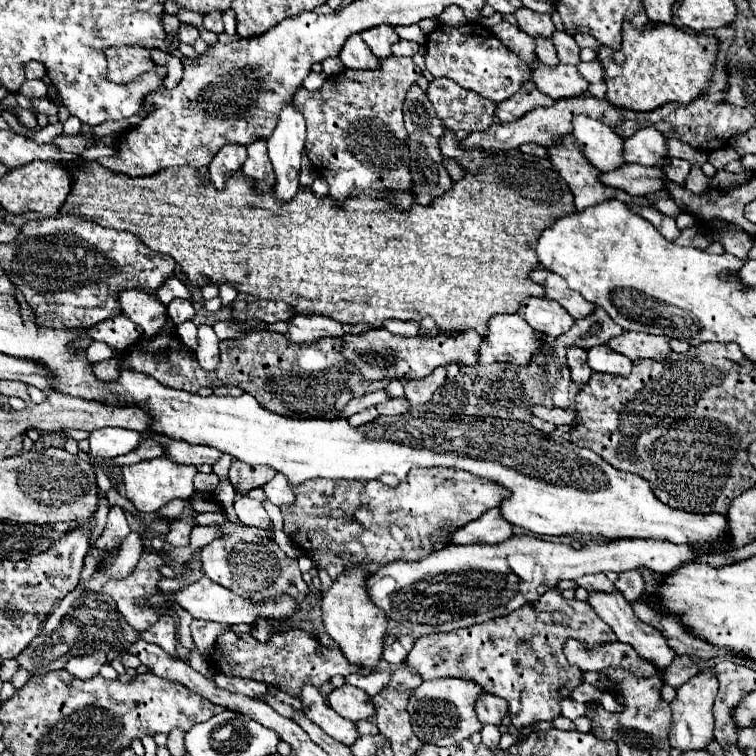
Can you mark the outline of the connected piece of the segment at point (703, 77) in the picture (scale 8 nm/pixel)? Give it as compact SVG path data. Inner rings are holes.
M624 21L622 47L618 51L598 47L596 59L604 67L604 81L608 85L606 99L610 103L632 111L652 111L670 101L686 105L704 93L716 59L716 39L702 33L690 35L666 23L650 23L644 29L636 29Z

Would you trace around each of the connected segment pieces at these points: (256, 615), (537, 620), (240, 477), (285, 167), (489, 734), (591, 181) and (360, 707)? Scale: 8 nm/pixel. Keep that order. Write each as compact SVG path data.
M198 579L192 585L182 587L176 597L174 597L194 619L206 619L206 621L218 621L218 623L230 623L230 625L238 625L238 623L256 623L260 619L282 619L282 617L290 617L296 613L298 609L298 601L286 593L278 595L278 597L268 597L262 601L252 601L252 599L242 599L240 595L236 595L234 591L214 583L212 579Z
M554 587L506 617L450 633L418 637L404 663L414 667L422 679L460 677L482 685L486 691L506 699L512 725L524 729L536 721L552 721L560 715L558 701L568 697L582 681L582 671L572 667L562 653L568 637L580 639L586 647L616 641L614 631L598 619L586 601L566 599Z
M238 459L232 461L230 467L230 483L238 493L246 493L254 487L262 487L274 477L272 467L262 467L262 465L246 465Z
M286 103L280 111L280 121L274 133L268 137L268 155L276 173L276 197L288 201L298 191L300 155L306 139L306 121L300 111Z
M484 725L482 727L482 745L486 745L488 749L498 749L500 745L500 731L496 725Z
M566 135L566 139L562 139L562 143L556 143L554 147L550 147L550 149L548 149L548 159L552 161L554 169L562 175L562 179L568 183L568 187L570 187L570 191L572 191L572 195L574 195L574 203L576 203L576 209L578 209L578 211L584 211L586 207L598 205L598 203L602 203L602 201L606 201L606 199L618 199L618 201L622 201L622 203L648 205L648 201L646 201L644 197L632 197L632 195L628 195L628 193L622 191L622 189L614 189L614 187L602 185L602 183L598 181L598 173L600 173L600 171L594 169L594 167L586 161L586 157L582 155L582 151L580 151L580 147L576 145L576 141L574 141L572 135Z
M342 685L338 689L334 689L330 695L328 695L328 703L330 707L342 715L344 719L350 719L350 721L360 721L360 719L368 719L374 715L374 705L372 705L372 699L358 687L352 687L352 685Z

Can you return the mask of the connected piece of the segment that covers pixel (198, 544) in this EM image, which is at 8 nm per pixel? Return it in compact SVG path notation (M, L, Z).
M215 523L207 526L197 525L192 529L190 546L192 549L201 549L204 545L216 539L216 537L220 537L220 533L220 527Z

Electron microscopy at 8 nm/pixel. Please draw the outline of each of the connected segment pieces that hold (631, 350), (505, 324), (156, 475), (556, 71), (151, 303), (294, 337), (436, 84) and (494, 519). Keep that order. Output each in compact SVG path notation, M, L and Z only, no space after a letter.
M622 333L608 341L608 347L626 355L632 361L638 359L668 359L672 353L666 337L650 335L650 333Z
M518 313L494 315L490 319L490 333L480 343L478 359L488 365L494 361L510 361L526 365L542 349L546 335L534 331Z
M166 457L142 461L136 465L126 465L122 467L124 473L124 485L126 485L126 497L134 503L134 507L140 513L154 513L162 505L182 499L188 501L188 497L194 493L194 475L196 467L194 465L178 465Z
M534 59L530 71L534 85L554 101L564 97L578 97L588 89L586 79L582 79L582 75L576 71L574 65L558 63L554 67L548 67L540 59Z
M122 291L122 313L144 329L144 335L154 337L166 321L166 307L154 297L142 291Z
M294 315L294 319L288 319L288 331L286 339L292 343L312 343L320 337L342 337L346 333L360 333L372 327L366 327L362 323L358 325L346 325L338 323L330 317L320 317L320 315Z
M434 77L430 81L428 99L434 105L436 115L452 131L486 131L492 123L498 123L494 117L494 101L482 99L446 77Z
M498 509L486 511L476 521L466 523L466 527L460 527L450 535L450 543L468 545L468 543L502 543L512 535L512 525L502 519Z

